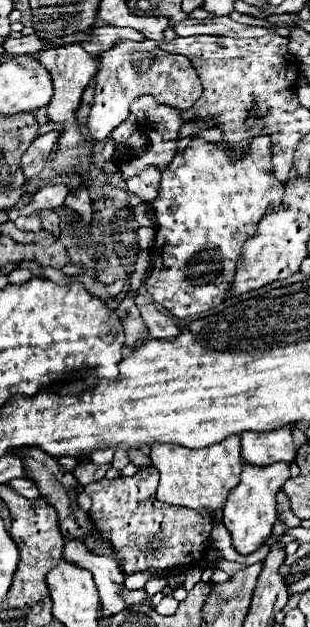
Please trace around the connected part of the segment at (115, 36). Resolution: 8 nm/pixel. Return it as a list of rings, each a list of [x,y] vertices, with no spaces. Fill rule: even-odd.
[[[99,26],[93,28],[91,34],[83,34],[83,48],[87,48],[87,52],[95,52],[95,54],[103,54],[105,50],[109,50],[119,38],[129,38],[129,40],[143,40],[143,34],[133,30],[133,28],[117,28],[117,26]]]

